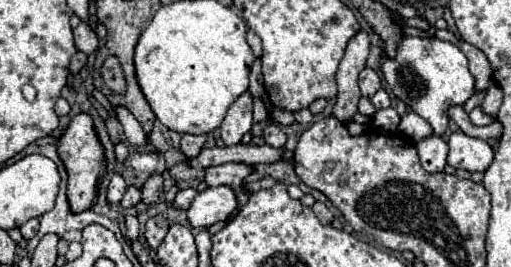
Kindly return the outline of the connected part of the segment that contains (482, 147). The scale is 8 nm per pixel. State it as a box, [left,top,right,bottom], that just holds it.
[448,131,494,171]

